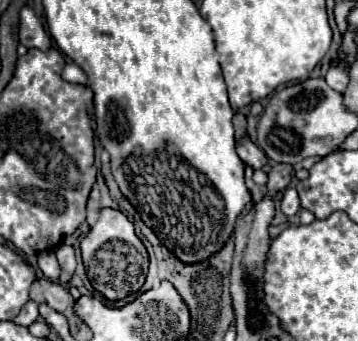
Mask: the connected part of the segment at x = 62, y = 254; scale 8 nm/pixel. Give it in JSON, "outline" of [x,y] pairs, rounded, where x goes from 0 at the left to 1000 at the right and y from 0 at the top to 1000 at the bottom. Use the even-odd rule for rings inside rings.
{"outline":[[[165,718],[165,724],[154,730],[154,748],[159,748],[165,777],[170,777],[170,789],[176,789],[165,824],[170,824],[170,830],[187,830],[187,824],[198,818],[204,795],[209,795],[209,736],[204,736],[204,724],[193,724],[193,718]]]}

